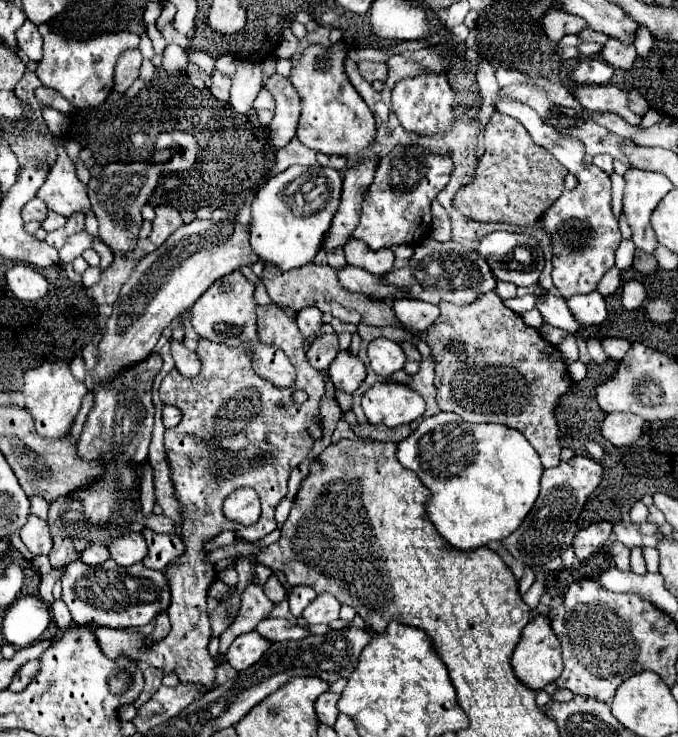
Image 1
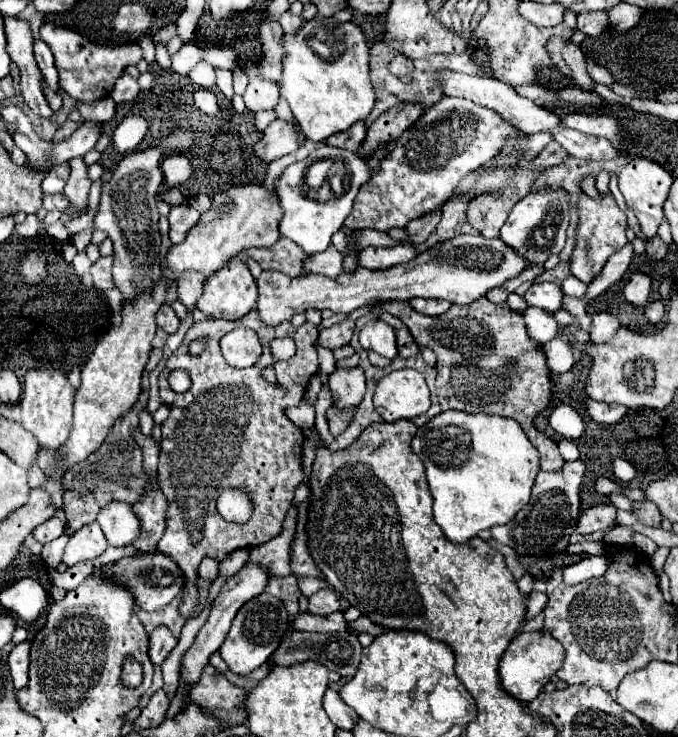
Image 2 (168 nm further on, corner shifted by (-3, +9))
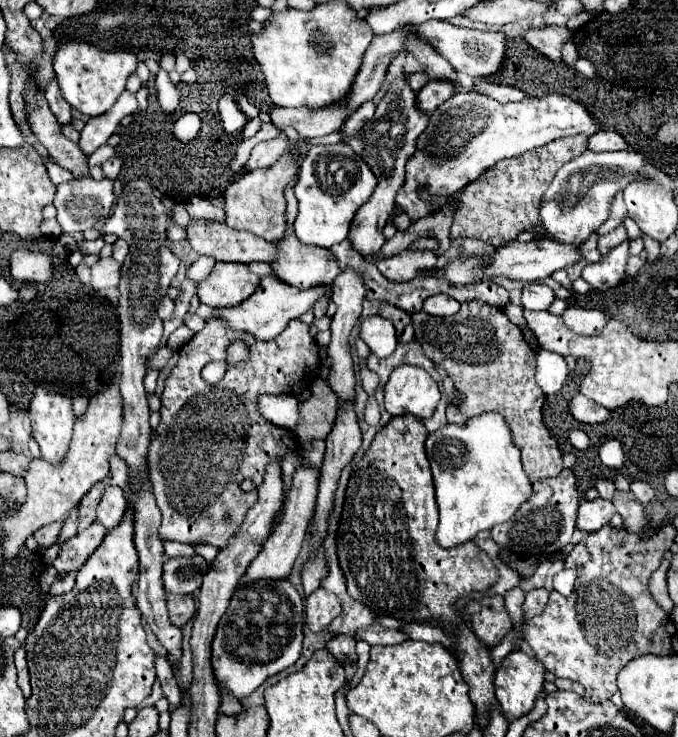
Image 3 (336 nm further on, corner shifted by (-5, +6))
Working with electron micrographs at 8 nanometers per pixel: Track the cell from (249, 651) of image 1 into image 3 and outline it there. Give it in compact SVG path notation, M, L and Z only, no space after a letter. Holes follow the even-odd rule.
M263 578L239 586L211 642L211 666L217 684L243 700L269 676L293 666L301 656L303 618L301 594L289 578Z

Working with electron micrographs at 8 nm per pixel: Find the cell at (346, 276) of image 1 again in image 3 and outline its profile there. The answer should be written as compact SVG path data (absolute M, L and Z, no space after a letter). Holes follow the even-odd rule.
M285 234L279 242L275 242L279 254L275 262L271 262L273 274L295 286L299 290L307 290L313 286L331 286L335 276L339 274L337 262L329 256L329 250L319 246L307 246L295 238L295 234Z

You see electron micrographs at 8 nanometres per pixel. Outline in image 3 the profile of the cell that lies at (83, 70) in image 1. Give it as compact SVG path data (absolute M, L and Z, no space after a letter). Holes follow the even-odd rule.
M65 42L53 58L53 68L63 98L81 114L99 116L105 114L125 90L125 80L135 72L137 58L133 52L105 52L85 42Z

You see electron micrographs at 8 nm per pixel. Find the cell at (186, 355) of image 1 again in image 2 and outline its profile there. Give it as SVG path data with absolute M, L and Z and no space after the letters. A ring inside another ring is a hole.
M163 305L161 311L157 313L157 325L167 331L167 333L177 333L179 329L179 319L175 315L175 311L169 305Z

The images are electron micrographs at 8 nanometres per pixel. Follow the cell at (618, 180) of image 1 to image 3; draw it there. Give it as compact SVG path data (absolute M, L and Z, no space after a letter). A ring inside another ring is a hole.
M643 236L645 242L645 252L647 252L647 262L655 262L659 258L659 242L655 242L651 236Z

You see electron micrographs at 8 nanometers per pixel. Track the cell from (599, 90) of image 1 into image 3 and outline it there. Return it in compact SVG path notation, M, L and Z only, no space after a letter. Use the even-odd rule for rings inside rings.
M539 26L525 30L525 40L543 56L561 62L561 48L573 32L567 26Z

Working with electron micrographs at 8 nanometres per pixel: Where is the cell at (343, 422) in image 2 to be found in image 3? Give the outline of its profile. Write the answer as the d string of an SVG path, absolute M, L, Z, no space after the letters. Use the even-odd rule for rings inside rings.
M323 378L313 382L313 396L299 404L299 422L295 434L299 442L325 438L337 418L337 395Z

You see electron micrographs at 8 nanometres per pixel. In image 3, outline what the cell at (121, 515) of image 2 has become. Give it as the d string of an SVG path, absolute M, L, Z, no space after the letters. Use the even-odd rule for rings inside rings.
M107 488L97 506L97 520L103 522L105 528L115 528L125 514L127 500L121 488Z

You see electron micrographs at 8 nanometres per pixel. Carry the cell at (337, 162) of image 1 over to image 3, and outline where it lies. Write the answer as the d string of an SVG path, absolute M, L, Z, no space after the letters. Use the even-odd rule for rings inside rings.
M365 102L361 108L357 108L357 110L347 118L347 122L343 124L341 130L345 130L347 134L357 134L357 132L373 118L373 112L375 112L375 104L373 104L373 102Z

